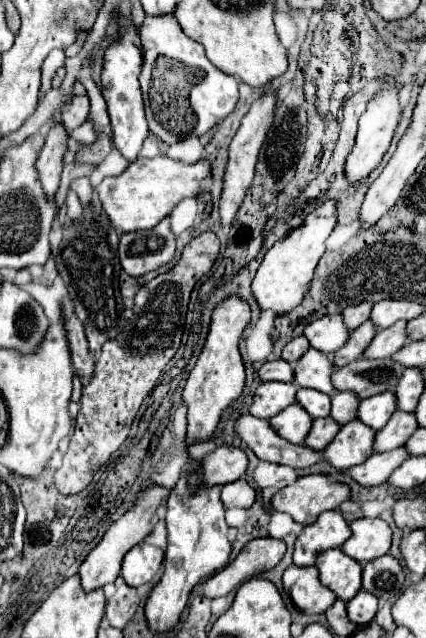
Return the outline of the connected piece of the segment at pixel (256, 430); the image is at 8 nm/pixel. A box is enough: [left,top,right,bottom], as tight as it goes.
[236,415,322,467]

